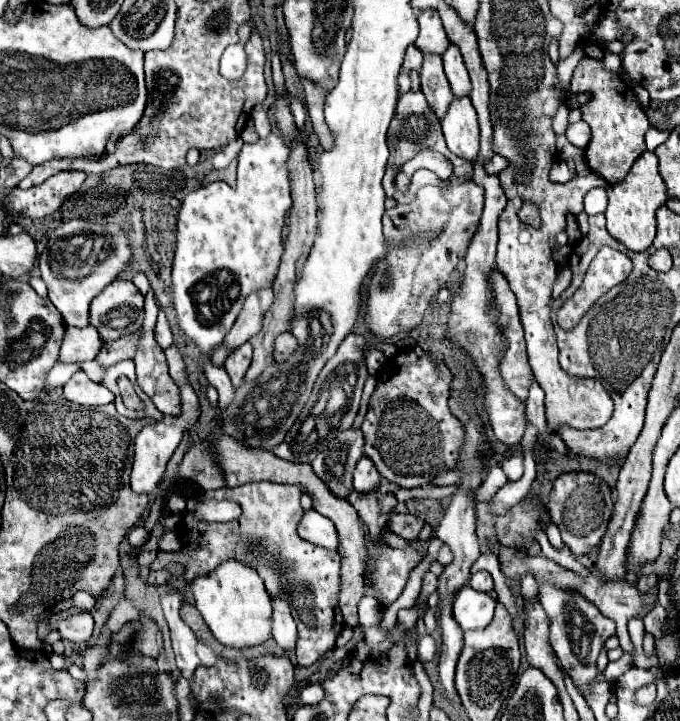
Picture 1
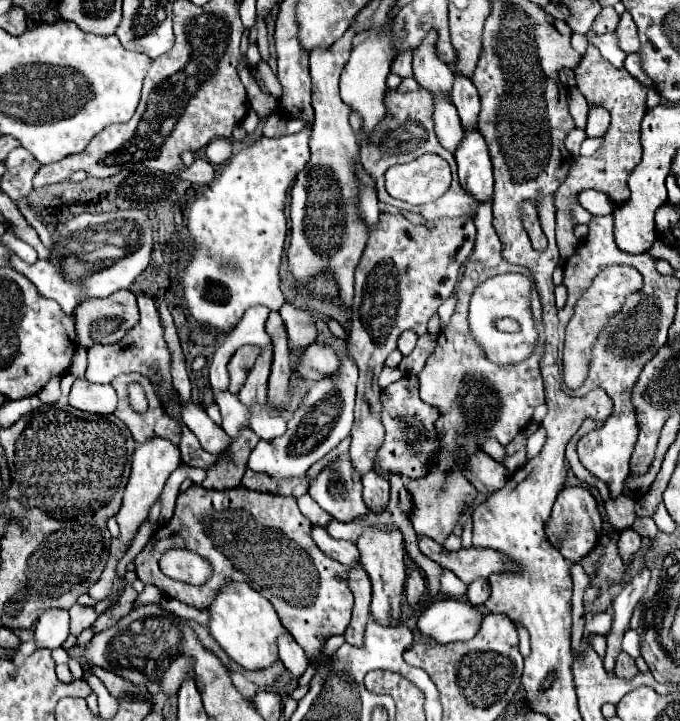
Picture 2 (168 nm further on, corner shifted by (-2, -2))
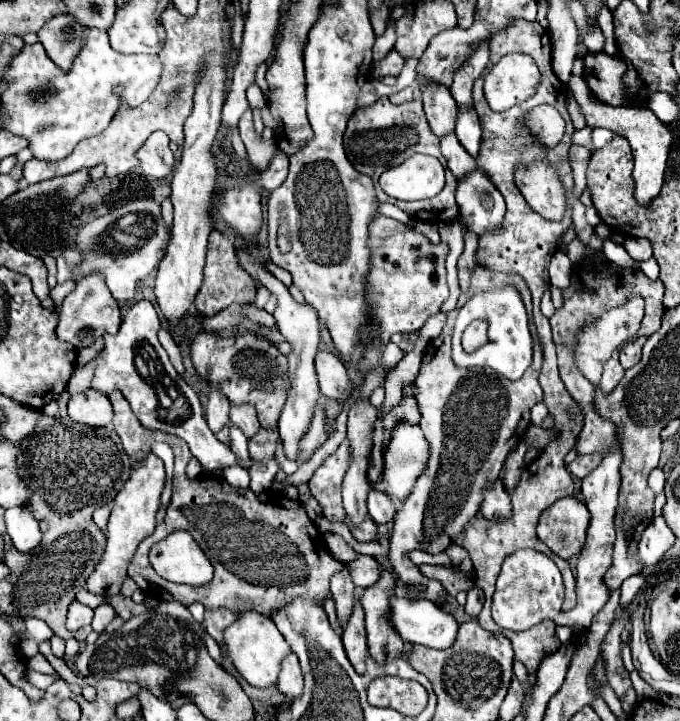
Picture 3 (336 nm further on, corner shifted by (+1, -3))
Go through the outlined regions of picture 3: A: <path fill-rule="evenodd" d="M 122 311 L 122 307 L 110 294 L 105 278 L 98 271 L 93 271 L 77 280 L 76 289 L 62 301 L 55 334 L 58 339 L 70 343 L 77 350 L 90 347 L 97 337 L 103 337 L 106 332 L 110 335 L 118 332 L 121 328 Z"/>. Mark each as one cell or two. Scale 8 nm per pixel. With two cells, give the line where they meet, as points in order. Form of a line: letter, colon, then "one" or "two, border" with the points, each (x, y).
A: one

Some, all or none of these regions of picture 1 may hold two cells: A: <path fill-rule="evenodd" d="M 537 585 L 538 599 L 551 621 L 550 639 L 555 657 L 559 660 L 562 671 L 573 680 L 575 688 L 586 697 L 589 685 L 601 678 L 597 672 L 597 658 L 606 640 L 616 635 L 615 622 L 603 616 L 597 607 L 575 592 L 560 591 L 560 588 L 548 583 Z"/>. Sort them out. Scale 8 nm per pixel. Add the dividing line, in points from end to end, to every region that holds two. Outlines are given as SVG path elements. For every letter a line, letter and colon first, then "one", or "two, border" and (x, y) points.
A: one

